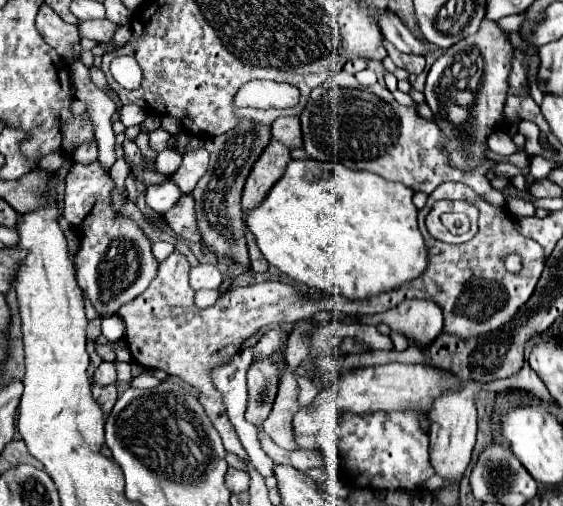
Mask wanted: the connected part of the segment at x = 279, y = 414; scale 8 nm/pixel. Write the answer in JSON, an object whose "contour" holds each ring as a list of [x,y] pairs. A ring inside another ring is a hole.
{"contour":[[[285,372],[279,382],[279,394],[275,398],[273,410],[269,418],[263,422],[263,430],[273,438],[273,442],[285,450],[295,450],[295,436],[291,428],[291,418],[299,410],[299,384],[295,382],[295,376]]]}

